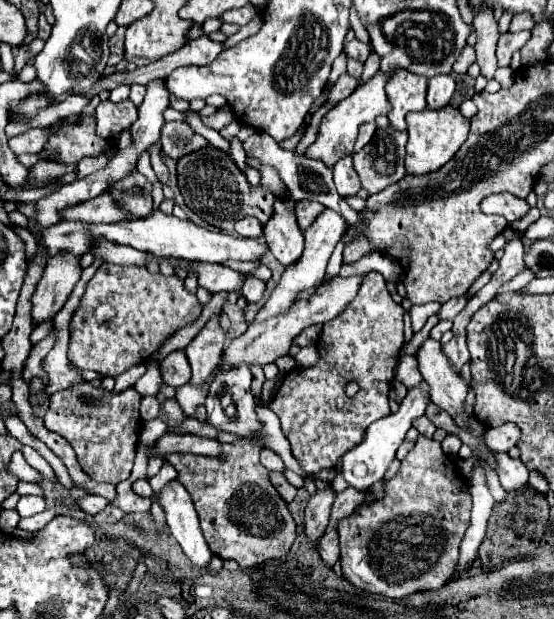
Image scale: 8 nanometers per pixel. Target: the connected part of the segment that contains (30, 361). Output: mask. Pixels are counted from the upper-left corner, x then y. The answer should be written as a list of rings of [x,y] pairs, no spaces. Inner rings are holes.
[[[52,329],[48,337],[44,337],[28,355],[28,359],[24,361],[24,367],[22,367],[22,379],[26,383],[30,383],[34,377],[40,377],[44,381],[44,387],[48,387],[48,375],[44,371],[44,357],[48,355],[48,351],[54,347],[56,343],[56,331]]]

